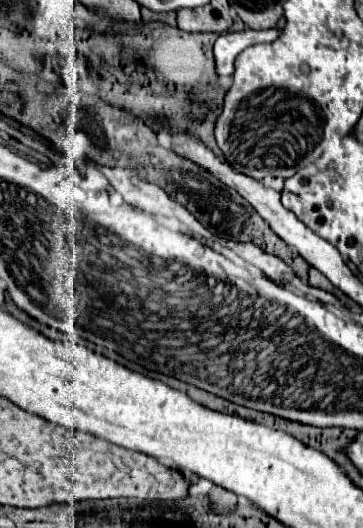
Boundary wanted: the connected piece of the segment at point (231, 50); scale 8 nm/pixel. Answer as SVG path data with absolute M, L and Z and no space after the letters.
M243 29L237 33L225 33L219 35L215 41L215 69L219 77L231 77L233 73L233 63L235 57L257 43L271 43L273 39L279 37L281 31L277 29L265 29L265 31L253 31L253 29Z

